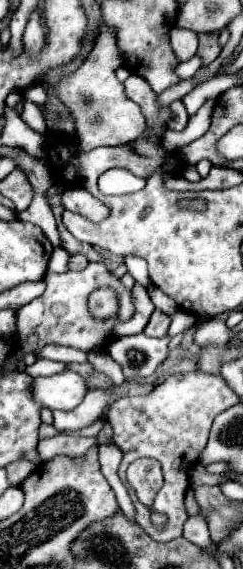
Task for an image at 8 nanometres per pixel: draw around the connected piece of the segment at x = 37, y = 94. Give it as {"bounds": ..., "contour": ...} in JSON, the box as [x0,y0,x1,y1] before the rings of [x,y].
{"bounds":[24,84,46,104],"contour":[[[36,84],[36,86],[32,86],[30,90],[24,92],[24,98],[34,102],[34,104],[46,104],[46,90],[40,84]]]}

